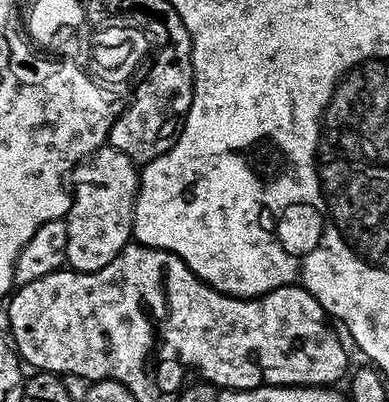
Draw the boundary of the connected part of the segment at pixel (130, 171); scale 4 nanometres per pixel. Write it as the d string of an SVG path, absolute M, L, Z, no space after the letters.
M107 145L91 156L87 165L75 168L74 198L66 216L66 263L71 270L86 272L102 269L130 243L139 188L140 171L137 164L130 157L126 157L126 153Z

